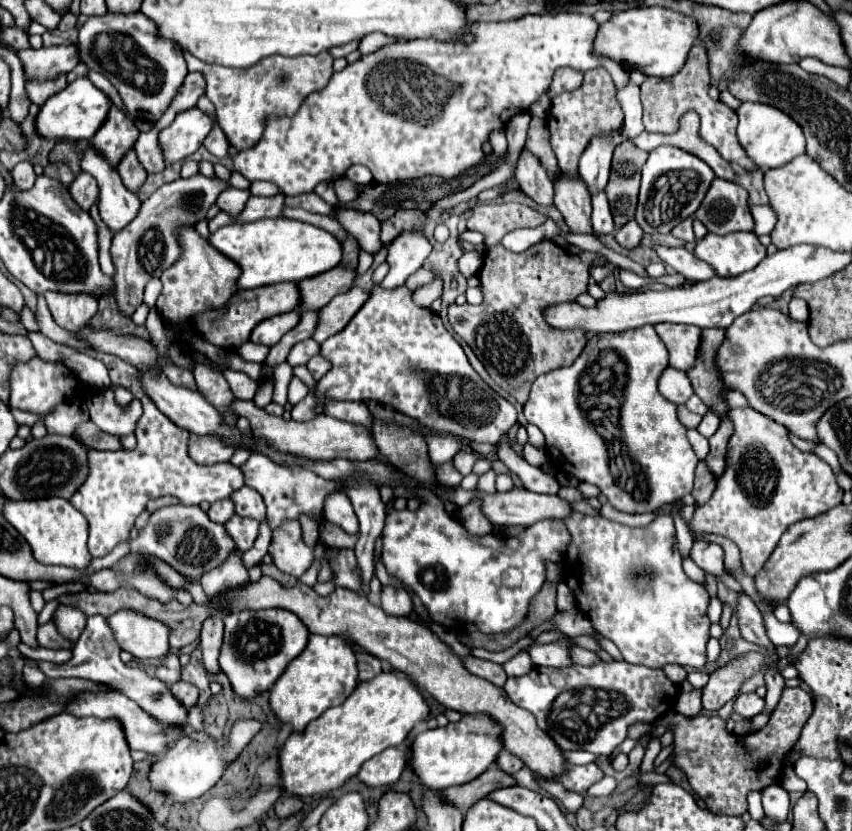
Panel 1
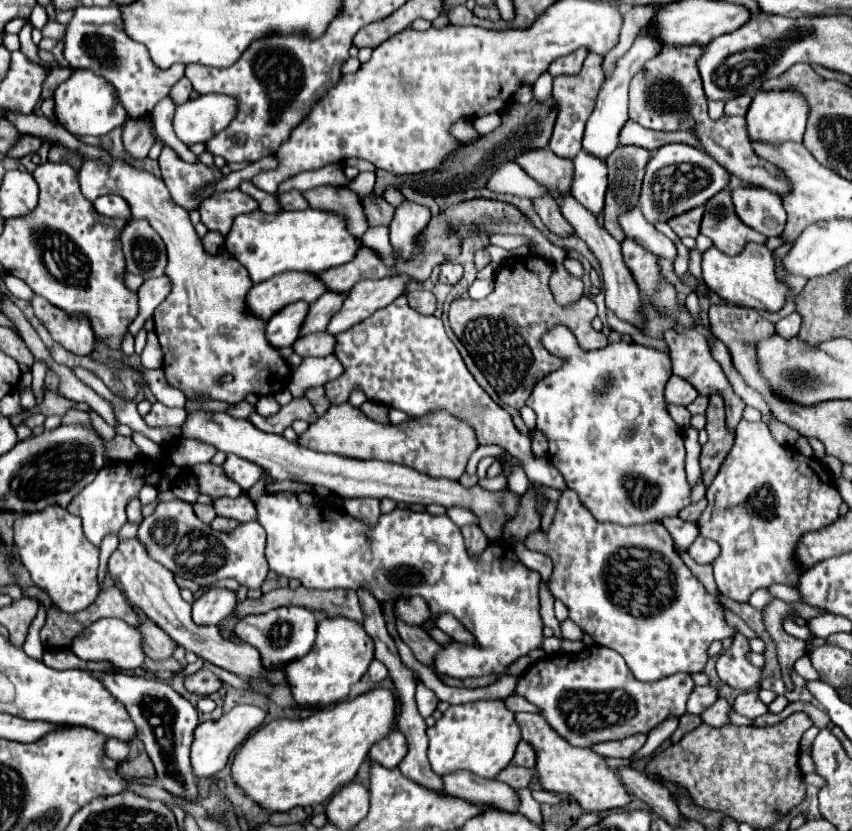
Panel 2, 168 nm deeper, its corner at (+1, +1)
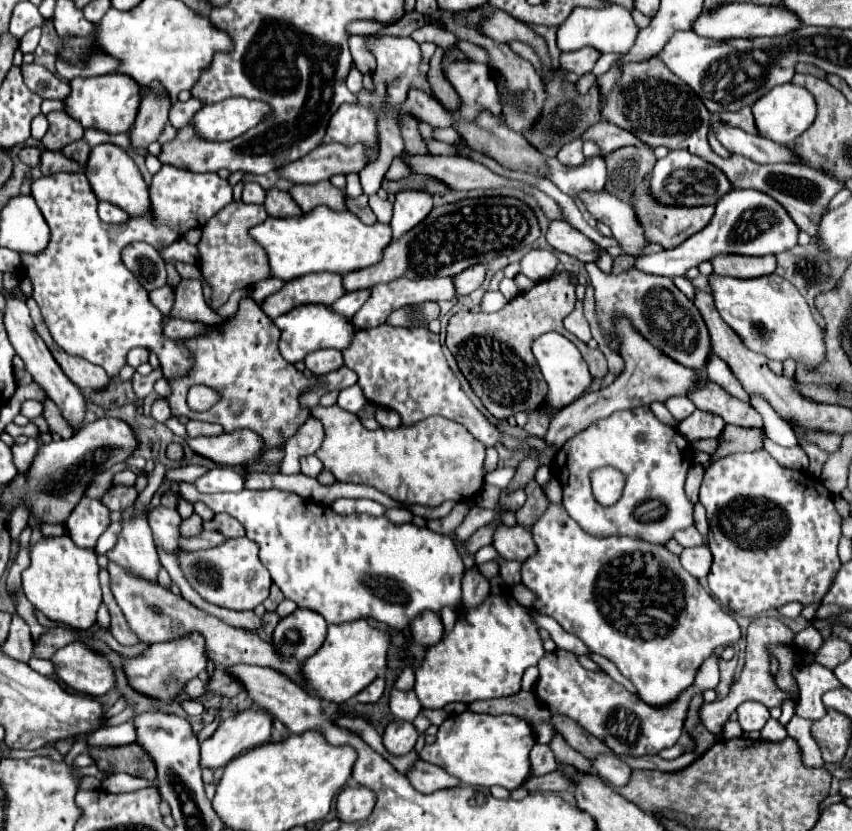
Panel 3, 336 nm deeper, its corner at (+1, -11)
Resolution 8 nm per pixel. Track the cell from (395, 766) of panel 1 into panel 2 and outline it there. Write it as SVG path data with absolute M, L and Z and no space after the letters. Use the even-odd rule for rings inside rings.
M394 730L394 734L390 734L386 740L380 740L368 754L368 760L374 764L380 764L384 768L396 768L400 764L400 760L406 756L408 748L406 748L406 740L402 736L402 732Z

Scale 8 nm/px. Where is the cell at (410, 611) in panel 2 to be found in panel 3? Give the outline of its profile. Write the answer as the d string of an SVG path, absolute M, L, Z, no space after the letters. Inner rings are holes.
M426 610L422 614L418 614L412 622L410 622L410 630L412 630L412 640L416 644L422 646L434 646L436 642L442 640L444 636L444 626L440 620L440 614Z

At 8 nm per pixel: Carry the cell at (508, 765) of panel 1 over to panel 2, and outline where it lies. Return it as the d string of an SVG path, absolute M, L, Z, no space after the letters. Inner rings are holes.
M520 742L516 748L516 754L512 758L512 764L516 766L524 766L524 768L532 768L536 764L534 760L534 750L530 750L530 746L526 742Z

